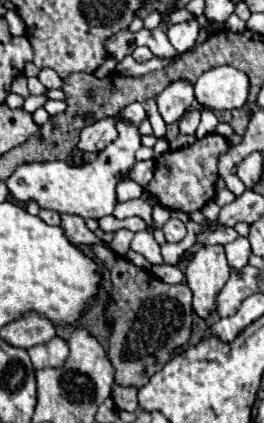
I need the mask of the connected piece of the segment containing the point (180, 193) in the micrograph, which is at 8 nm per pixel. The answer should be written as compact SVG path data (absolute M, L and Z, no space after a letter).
M209 134L201 140L197 140L193 146L183 150L171 150L157 158L155 176L149 182L147 190L157 198L159 204L171 210L183 210L193 212L201 210L205 202L209 202L215 196L215 178L217 178L217 156L225 152L227 140L219 134Z

